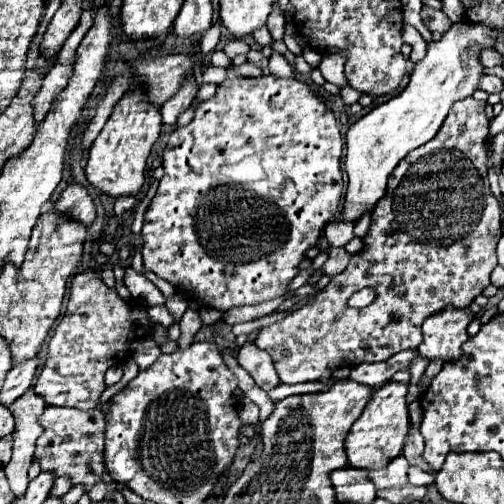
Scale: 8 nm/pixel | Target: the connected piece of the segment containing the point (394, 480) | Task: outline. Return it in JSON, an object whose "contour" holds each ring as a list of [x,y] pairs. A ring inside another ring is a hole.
{"contour":[[[399,456],[399,458],[395,458],[395,462],[391,462],[391,466],[387,466],[387,470],[369,472],[369,480],[375,484],[377,490],[403,486],[403,484],[407,484],[407,466],[409,466],[409,462],[405,460],[405,456]]]}

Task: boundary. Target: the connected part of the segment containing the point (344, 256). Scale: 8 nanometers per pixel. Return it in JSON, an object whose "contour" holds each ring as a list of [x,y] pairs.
{"contour":[[[341,246],[341,248],[331,248],[329,250],[329,260],[323,264],[323,274],[327,274],[327,276],[335,276],[335,274],[339,274],[339,272],[343,272],[345,270],[345,266],[349,264],[349,260],[351,260],[351,254]]]}

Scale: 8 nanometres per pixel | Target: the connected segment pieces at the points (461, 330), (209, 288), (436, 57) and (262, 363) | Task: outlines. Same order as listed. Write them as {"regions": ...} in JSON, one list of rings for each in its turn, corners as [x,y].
{"regions":[[[[443,310],[443,314],[433,314],[423,322],[423,342],[419,344],[419,354],[425,360],[457,360],[463,350],[463,342],[469,338],[467,324],[475,316],[469,310]]],[[[229,72],[225,82],[219,86],[217,94],[201,102],[195,110],[195,118],[187,126],[179,126],[171,134],[165,146],[163,152],[165,174],[157,186],[155,198],[151,200],[145,212],[145,224],[141,228],[143,266],[155,272],[159,278],[167,280],[169,284],[173,284],[189,300],[193,298],[199,306],[213,308],[219,312],[227,312],[237,306],[255,306],[273,300],[277,296],[285,296],[289,292],[291,280],[299,274],[299,264],[305,260],[305,252],[317,244],[323,228],[339,208],[339,200],[343,194],[341,154],[343,154],[343,138],[337,120],[333,112],[321,104],[321,100],[305,82],[297,78],[277,78],[273,74],[259,78],[237,78],[233,72]]],[[[457,22],[449,28],[441,40],[427,44],[427,54],[419,60],[409,76],[409,84],[395,98],[379,104],[369,114],[359,118],[347,130],[347,154],[345,154],[345,172],[349,178],[343,220],[357,222],[359,216],[371,210],[377,200],[385,194],[387,178],[393,168],[417,146],[429,142],[441,128],[449,108],[473,96],[481,78],[485,76],[485,66],[481,64],[481,52],[495,48],[499,30],[485,24]]],[[[253,342],[243,344],[237,360],[239,360],[239,366],[245,368],[249,376],[255,380],[255,384],[265,392],[271,392],[273,388],[279,386],[279,376],[275,372],[271,356],[265,350],[259,350]]]]}

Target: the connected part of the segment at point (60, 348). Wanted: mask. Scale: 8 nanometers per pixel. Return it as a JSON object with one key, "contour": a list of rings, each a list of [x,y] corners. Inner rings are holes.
{"contour":[[[95,270],[77,274],[71,282],[67,312],[53,332],[49,342],[47,362],[33,386],[39,396],[45,398],[47,406],[71,406],[79,410],[93,410],[105,390],[103,376],[111,364],[121,362],[129,344],[149,332],[153,324],[171,326],[173,316],[165,306],[141,308],[125,304],[117,292],[109,290]]]}

